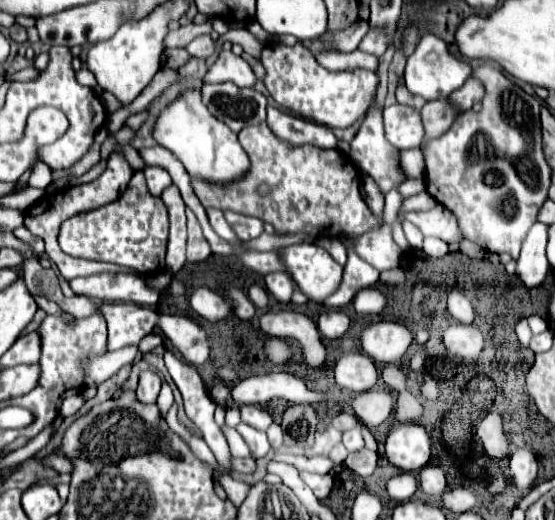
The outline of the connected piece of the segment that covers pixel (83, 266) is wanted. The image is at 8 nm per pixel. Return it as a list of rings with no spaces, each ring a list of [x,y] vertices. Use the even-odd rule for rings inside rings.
[[[115,152],[115,154],[109,156],[107,168],[97,180],[87,182],[87,184],[79,184],[79,186],[71,186],[71,188],[61,188],[61,190],[57,190],[53,194],[45,194],[41,200],[37,200],[31,208],[25,210],[27,230],[45,240],[45,252],[57,264],[57,268],[59,268],[59,272],[61,272],[61,276],[65,280],[73,280],[75,276],[91,276],[91,274],[99,274],[99,272],[131,272],[127,268],[115,268],[113,264],[71,258],[65,252],[61,252],[59,244],[57,244],[57,232],[59,232],[59,226],[61,226],[63,220],[67,220],[67,218],[71,218],[71,216],[75,216],[79,212],[87,212],[87,210],[93,210],[93,208],[99,208],[103,204],[109,204],[109,202],[117,200],[121,196],[123,188],[127,188],[131,176],[133,176],[133,168],[127,164],[127,160],[123,158],[121,152]]]

